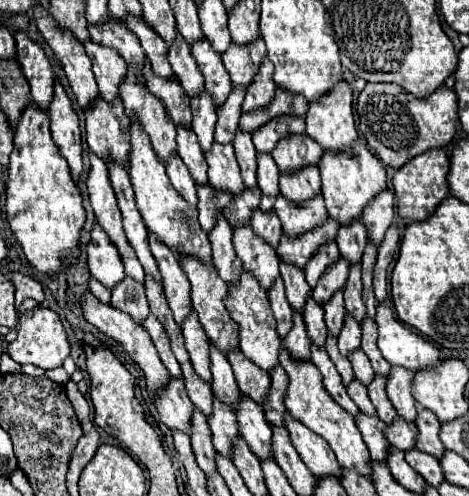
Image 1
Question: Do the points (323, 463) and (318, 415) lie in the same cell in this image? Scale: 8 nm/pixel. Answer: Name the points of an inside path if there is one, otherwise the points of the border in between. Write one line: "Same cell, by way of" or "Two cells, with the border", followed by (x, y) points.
Two cells, with the border (288, 414), (327, 441), (332, 452), (337, 456), (337, 461), (342, 469)

